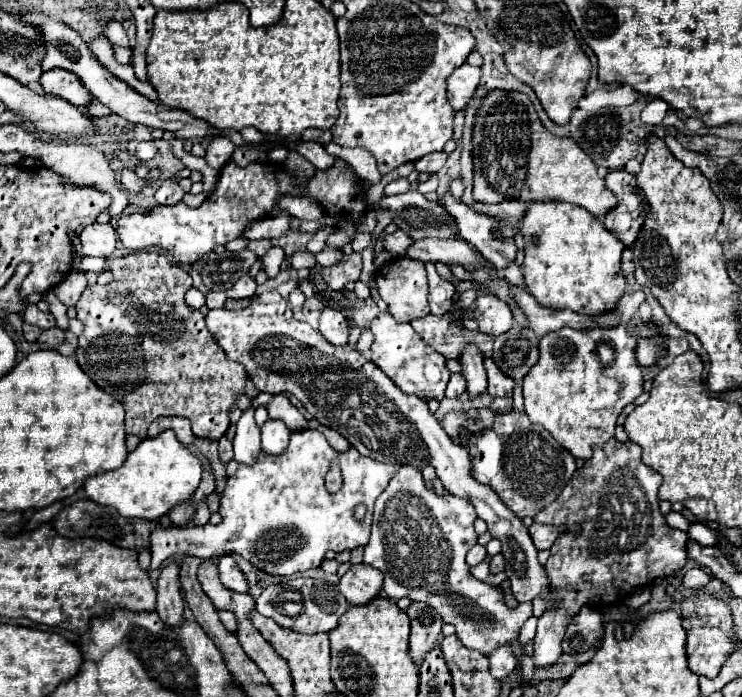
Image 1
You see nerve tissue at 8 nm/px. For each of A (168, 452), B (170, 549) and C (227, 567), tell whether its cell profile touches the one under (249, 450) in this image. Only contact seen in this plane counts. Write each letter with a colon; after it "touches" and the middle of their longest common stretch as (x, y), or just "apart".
A: apart
B: touches (254, 459)
C: apart

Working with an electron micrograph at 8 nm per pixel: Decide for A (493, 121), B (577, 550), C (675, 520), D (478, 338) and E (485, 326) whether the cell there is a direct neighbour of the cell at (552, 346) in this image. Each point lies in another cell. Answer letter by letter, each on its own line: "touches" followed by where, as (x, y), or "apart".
A: apart
B: touches (598, 444)
C: apart
D: apart
E: apart

